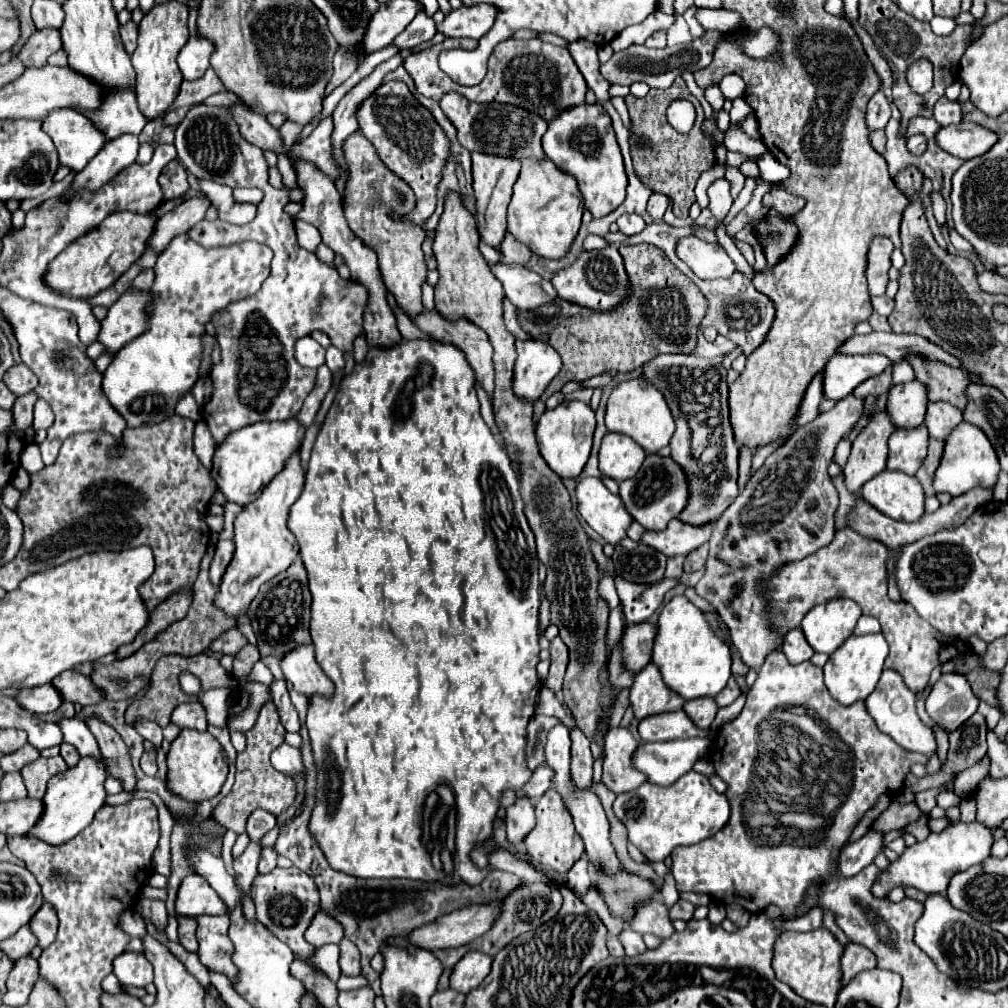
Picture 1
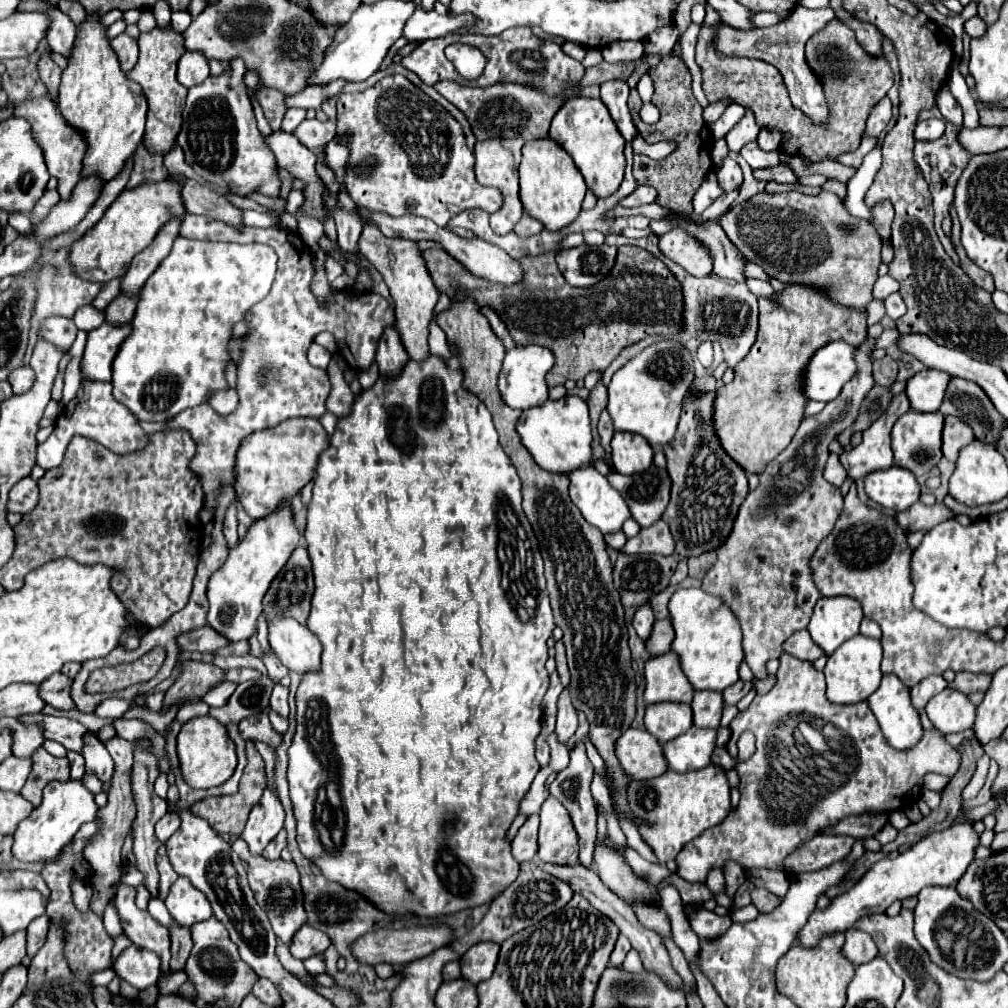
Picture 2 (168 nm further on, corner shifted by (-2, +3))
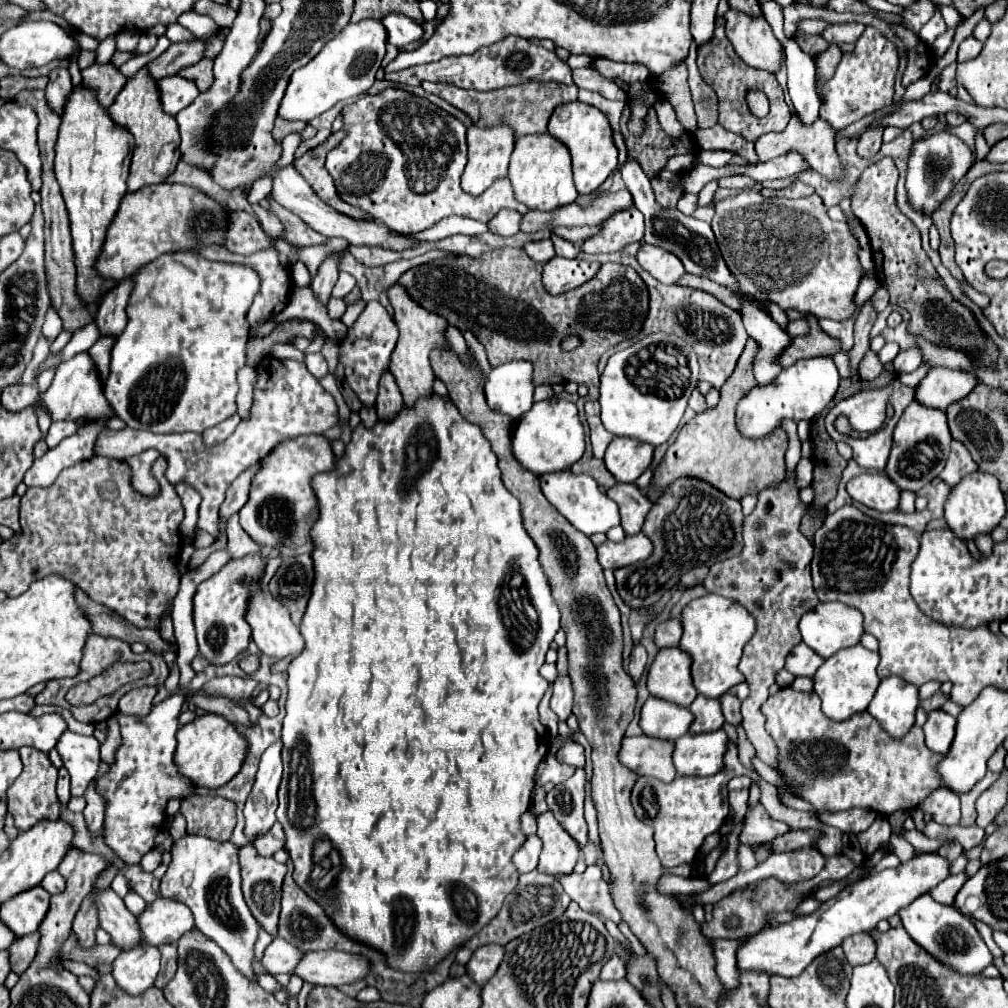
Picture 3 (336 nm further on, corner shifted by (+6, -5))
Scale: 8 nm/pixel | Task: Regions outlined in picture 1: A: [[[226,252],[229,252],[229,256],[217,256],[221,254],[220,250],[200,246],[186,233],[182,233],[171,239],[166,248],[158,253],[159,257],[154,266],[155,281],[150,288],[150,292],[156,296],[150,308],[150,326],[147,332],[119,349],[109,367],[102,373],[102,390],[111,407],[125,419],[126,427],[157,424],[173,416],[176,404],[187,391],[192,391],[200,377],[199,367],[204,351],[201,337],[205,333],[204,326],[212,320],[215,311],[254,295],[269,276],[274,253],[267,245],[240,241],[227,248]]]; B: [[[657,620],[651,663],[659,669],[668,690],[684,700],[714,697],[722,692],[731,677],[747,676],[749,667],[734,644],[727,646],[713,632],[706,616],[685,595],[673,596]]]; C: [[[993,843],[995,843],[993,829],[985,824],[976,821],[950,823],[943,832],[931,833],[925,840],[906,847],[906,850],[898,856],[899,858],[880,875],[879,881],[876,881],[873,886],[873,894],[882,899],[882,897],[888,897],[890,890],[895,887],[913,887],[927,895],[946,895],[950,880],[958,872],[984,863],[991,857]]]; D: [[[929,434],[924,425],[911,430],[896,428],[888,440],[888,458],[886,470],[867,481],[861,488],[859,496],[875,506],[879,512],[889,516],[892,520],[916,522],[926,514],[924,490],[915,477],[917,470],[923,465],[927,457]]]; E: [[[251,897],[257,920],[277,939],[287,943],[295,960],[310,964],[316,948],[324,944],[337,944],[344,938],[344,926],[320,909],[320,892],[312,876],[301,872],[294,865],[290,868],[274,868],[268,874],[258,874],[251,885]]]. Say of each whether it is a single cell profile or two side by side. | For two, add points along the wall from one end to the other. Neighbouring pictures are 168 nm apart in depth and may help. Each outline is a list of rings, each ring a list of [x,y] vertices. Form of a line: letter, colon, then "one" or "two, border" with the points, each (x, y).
A: one
B: two, border (728, 646), (731, 656), (730, 671), (733, 676)
C: one
D: two, border (886, 470), (898, 470), (914, 475)
E: two, border (321, 910), (312, 918), (304, 931), (304, 938), (315, 949)

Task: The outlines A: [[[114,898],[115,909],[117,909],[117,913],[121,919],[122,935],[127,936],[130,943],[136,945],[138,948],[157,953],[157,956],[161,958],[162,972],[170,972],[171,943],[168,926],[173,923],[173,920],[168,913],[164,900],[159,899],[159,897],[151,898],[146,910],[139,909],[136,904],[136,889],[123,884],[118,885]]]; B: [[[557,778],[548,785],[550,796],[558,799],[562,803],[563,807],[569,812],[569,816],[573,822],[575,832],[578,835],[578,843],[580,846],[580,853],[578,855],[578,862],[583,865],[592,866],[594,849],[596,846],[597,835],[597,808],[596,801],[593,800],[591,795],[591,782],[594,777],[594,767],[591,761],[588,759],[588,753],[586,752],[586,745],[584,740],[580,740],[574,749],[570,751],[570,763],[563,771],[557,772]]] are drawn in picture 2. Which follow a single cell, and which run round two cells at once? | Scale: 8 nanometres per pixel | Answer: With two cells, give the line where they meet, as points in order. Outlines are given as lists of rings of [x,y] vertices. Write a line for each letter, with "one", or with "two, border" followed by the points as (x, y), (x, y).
A: two, border (145, 910), (156, 920), (167, 927)
B: one

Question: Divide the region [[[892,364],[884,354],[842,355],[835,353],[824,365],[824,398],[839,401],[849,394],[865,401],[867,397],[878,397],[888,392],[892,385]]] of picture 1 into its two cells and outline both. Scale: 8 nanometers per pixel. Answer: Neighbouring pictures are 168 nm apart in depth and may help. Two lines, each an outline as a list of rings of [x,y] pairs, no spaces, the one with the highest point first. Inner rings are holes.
[[[835,353],[824,365],[823,394],[824,398],[839,401],[859,384],[877,376],[894,362],[884,354],[842,355]]]
[[[892,367],[887,368],[883,373],[865,380],[854,388],[852,394],[860,400],[865,401],[867,397],[878,397],[888,392],[892,385]]]

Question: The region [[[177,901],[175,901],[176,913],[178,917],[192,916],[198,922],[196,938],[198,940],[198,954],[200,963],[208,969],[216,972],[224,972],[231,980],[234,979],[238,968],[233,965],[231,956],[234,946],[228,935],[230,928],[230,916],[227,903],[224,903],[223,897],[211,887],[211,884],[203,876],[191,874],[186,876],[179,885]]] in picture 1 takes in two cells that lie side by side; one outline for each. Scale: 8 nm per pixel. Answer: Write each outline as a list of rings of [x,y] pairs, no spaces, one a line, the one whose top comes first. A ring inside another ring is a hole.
[[[191,874],[179,885],[177,901],[175,901],[178,917],[201,915],[228,915],[227,903],[223,897],[211,887],[203,876]]]
[[[201,915],[198,916],[196,938],[200,963],[216,972],[224,972],[231,980],[234,979],[238,968],[233,965],[231,956],[234,946],[228,935],[230,916]]]

